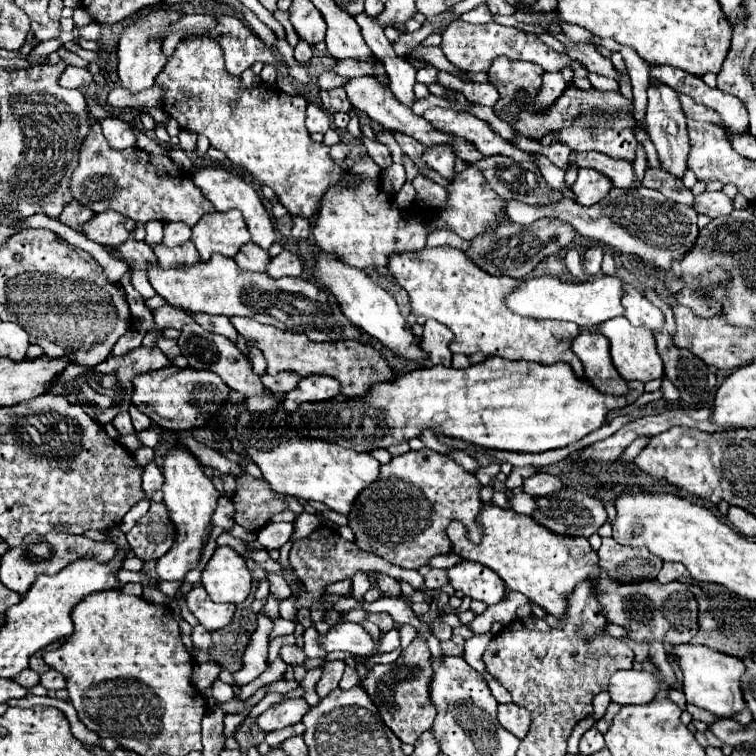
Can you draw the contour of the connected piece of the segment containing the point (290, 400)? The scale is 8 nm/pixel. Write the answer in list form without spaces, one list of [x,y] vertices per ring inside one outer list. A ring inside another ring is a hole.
[[[306,377],[300,379],[296,389],[286,395],[283,402],[284,410],[296,411],[302,403],[314,403],[314,401],[328,401],[340,393],[340,385],[334,377]]]

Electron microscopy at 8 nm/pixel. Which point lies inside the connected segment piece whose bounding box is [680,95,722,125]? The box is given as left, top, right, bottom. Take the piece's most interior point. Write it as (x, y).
(693, 110)

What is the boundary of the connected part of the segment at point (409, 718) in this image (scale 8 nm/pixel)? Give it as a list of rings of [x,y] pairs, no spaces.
[[[418,635],[410,647],[402,651],[398,661],[390,665],[374,665],[362,683],[368,695],[376,695],[376,691],[382,691],[382,719],[384,723],[396,733],[396,737],[402,743],[416,743],[416,739],[424,733],[430,731],[436,709],[430,701],[430,679],[432,679],[432,663],[430,663],[430,651],[426,641]]]

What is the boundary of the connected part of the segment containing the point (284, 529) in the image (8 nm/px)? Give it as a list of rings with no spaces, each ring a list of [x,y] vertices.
[[[268,523],[266,527],[260,529],[258,541],[266,549],[280,549],[290,539],[292,531],[294,531],[292,523]]]

